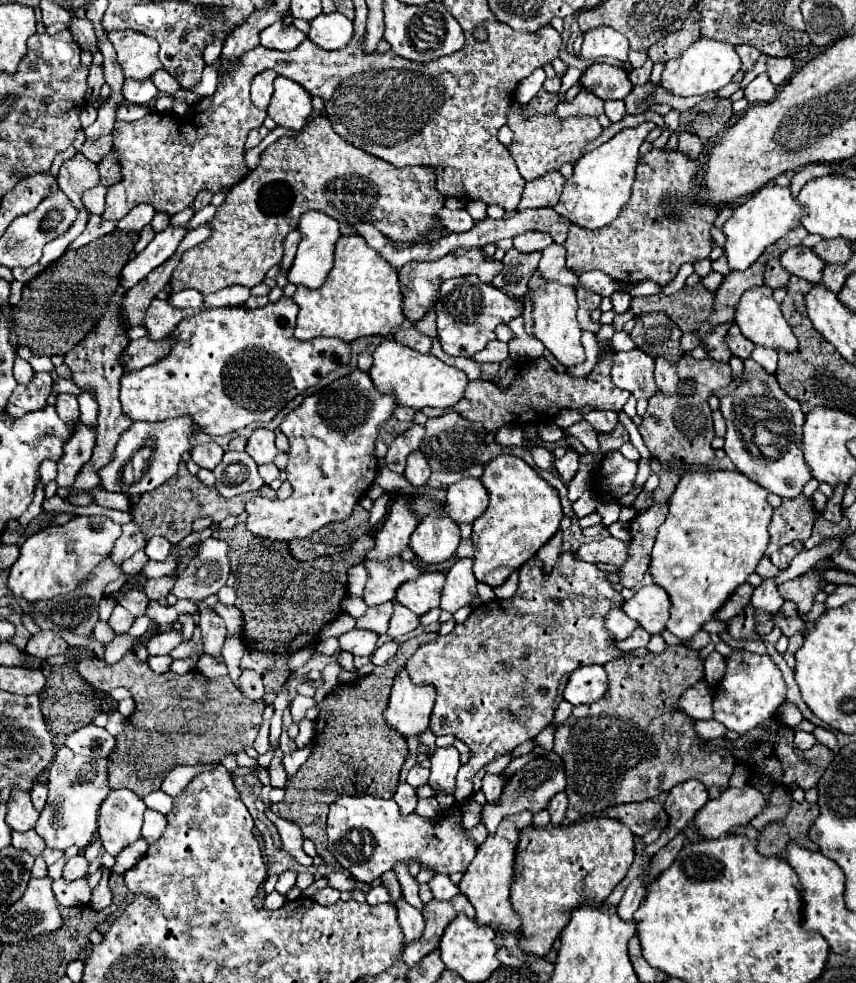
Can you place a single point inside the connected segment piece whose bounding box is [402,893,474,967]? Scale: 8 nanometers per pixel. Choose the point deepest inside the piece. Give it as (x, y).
(438, 914)

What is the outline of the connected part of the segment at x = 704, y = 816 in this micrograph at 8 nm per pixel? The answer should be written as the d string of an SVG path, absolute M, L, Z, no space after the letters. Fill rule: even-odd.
M754 785L740 789L726 789L718 799L710 799L696 813L696 827L706 839L718 839L732 827L748 825L756 815L764 811L768 797Z

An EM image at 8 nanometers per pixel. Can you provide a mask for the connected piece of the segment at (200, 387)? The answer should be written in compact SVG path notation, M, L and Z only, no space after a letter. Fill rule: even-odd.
M282 297L278 303L268 303L266 307L254 311L246 307L208 309L184 319L178 329L170 333L176 337L176 345L164 361L122 375L120 403L124 413L132 421L162 421L168 417L192 415L196 431L206 431L210 435L228 435L254 421L270 421L286 407L288 401L316 385L320 377L350 359L350 345L340 339L316 337L310 341L298 341L294 337L296 315L298 305L292 299Z

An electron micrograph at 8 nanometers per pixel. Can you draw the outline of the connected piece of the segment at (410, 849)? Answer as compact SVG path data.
M346 795L346 797L340 797L338 801L334 801L330 805L328 847L330 847L328 851L340 861L340 865L344 869L350 871L350 875L354 879L366 881L366 883L372 883L374 879L378 879L386 871L394 869L396 863L404 863L408 867L412 861L416 861L420 865L420 869L428 869L428 871L434 871L434 873L444 873L444 875L464 873L468 869L468 865L472 863L472 859L476 857L476 851L478 851L476 841L470 839L468 829L462 823L456 821L454 811L436 815L432 819L424 819L418 813L402 815L394 799L382 799L382 797L372 797L372 795L358 795L358 797Z

